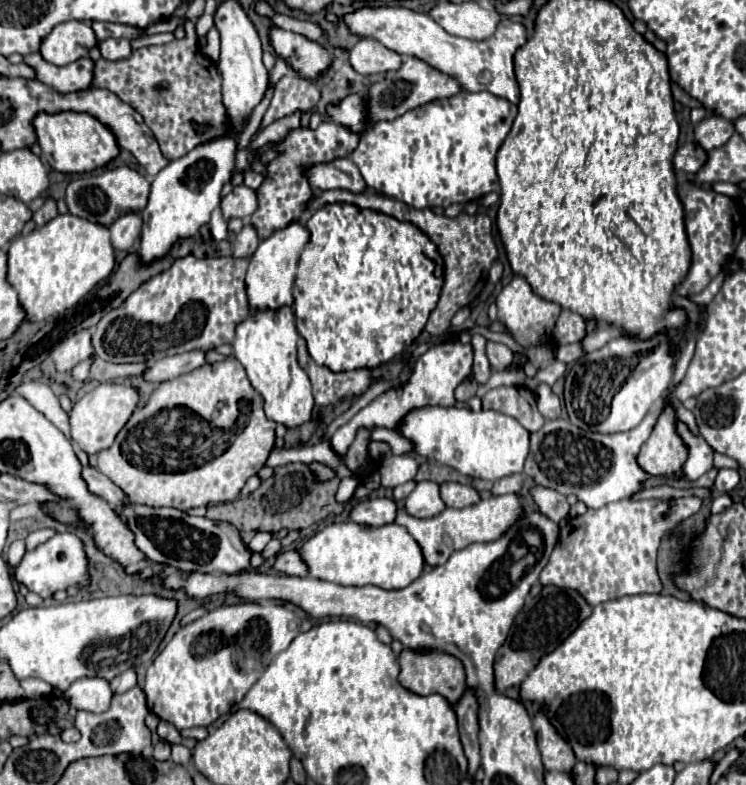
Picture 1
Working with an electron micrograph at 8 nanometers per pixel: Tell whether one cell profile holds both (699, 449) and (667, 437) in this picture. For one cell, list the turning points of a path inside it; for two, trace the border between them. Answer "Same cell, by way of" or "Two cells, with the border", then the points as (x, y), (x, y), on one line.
Two cells, with the border (677, 420), (676, 433), (682, 438), (688, 450), (688, 456), (682, 467), (681, 476)

